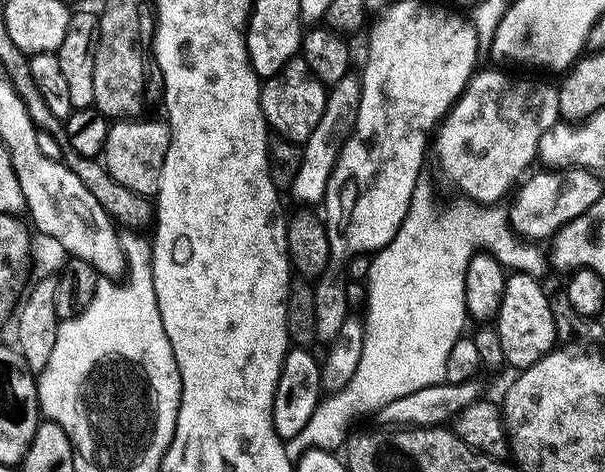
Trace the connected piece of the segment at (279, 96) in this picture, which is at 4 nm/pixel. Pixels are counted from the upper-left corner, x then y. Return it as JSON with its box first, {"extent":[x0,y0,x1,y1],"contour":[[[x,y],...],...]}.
{"extent":[259,58,327,142],"contour":[[[302,58],[285,62],[277,74],[266,77],[259,90],[259,105],[263,117],[267,119],[268,129],[274,135],[283,136],[286,140],[302,142],[313,134],[317,122],[321,122],[321,114],[325,114],[327,88],[309,70]]]}

